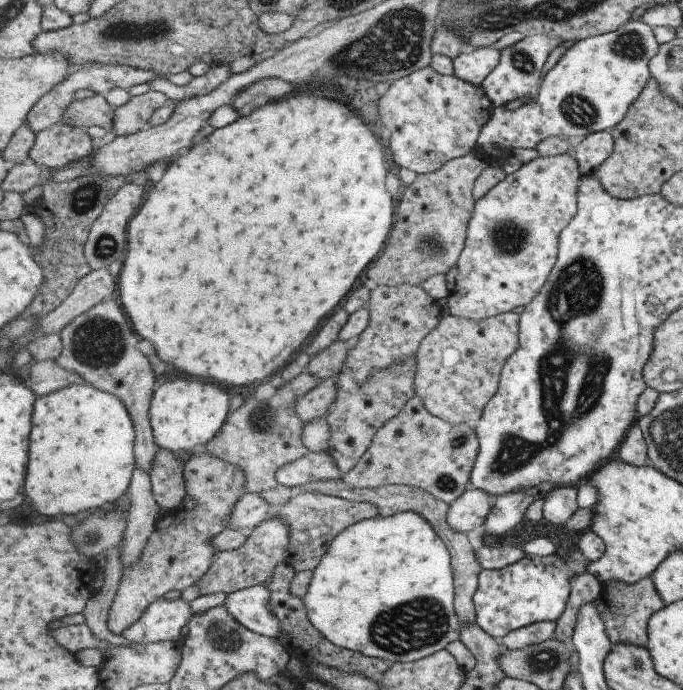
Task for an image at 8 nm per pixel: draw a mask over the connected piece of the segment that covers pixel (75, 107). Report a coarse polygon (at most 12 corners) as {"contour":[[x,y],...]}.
{"contour":[[104,94],[75,98],[61,123],[110,134],[113,109]]}

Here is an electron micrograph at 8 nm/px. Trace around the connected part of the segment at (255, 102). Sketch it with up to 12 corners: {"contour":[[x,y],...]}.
{"contour":[[264,78],[238,92],[231,106],[239,115],[288,97],[293,86]]}

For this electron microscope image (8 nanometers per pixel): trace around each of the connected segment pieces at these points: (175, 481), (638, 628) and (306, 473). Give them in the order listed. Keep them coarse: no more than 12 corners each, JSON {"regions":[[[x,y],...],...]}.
{"regions":[[[158,446],[150,475],[163,510],[188,494],[183,461]],[[652,576],[603,584],[594,604],[613,643],[646,647],[666,605]],[[309,451],[275,471],[286,487],[339,478],[328,451]]]}

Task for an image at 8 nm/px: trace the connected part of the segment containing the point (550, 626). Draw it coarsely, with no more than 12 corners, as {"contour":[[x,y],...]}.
{"contour":[[533,623],[509,633],[509,650],[525,649],[552,639],[558,623]]}

